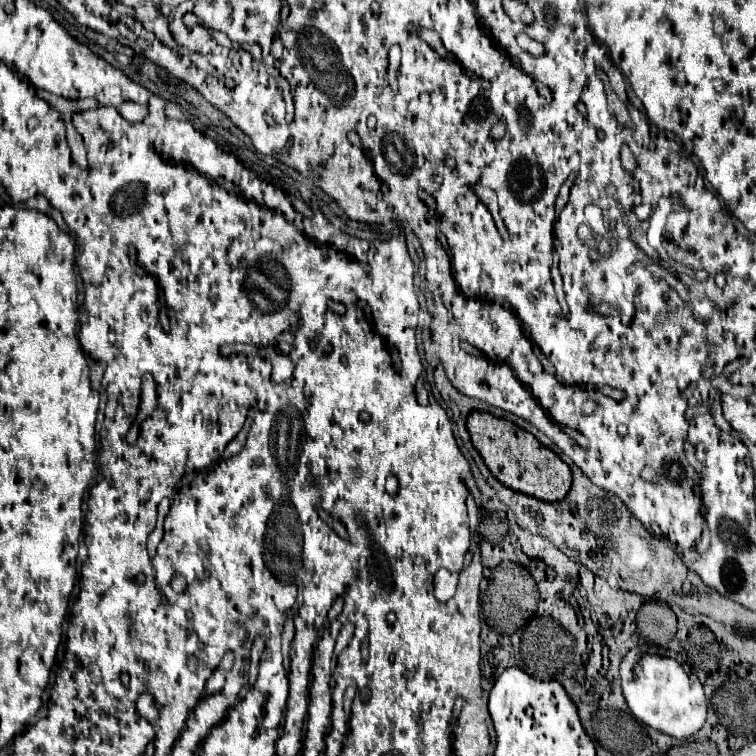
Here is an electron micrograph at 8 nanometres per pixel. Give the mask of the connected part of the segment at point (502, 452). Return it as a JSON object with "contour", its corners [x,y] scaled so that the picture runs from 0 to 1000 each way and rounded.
{"contour":[[[623,545],[618,553],[618,569],[644,619],[660,638],[665,638],[676,648],[700,653],[721,664],[737,664],[750,656],[758,638],[755,619],[734,598],[721,593],[705,574],[684,566],[673,556],[655,553],[644,545]]]}

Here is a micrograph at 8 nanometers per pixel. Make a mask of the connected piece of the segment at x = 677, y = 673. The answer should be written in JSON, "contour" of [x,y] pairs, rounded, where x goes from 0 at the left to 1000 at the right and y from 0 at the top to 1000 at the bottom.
{"contour":[[[832,862],[821,878],[821,907],[835,942],[861,963],[893,976],[909,976],[935,955],[938,926],[922,894],[911,894],[903,881],[880,868]]]}

